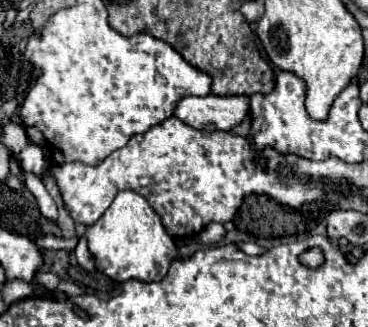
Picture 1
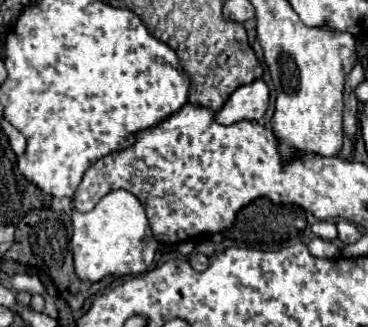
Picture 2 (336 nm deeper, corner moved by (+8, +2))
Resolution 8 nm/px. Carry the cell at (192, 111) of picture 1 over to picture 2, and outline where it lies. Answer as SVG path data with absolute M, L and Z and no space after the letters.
M262 79L252 81L248 85L238 87L230 99L224 103L224 107L214 113L214 119L222 125L232 125L238 121L258 121L264 117L268 109L268 87Z

